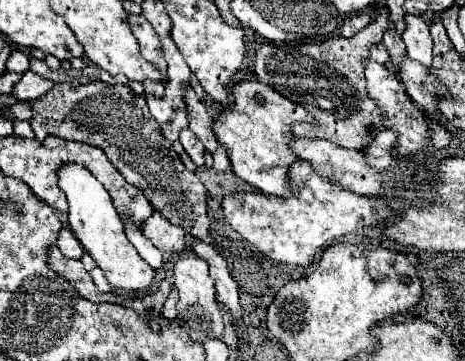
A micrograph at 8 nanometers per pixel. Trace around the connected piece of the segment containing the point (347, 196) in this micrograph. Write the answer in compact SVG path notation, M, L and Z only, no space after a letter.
M297 160L289 170L289 178L293 186L293 194L289 198L265 196L261 192L239 192L223 198L227 224L275 262L309 266L327 242L395 214L383 198L355 194L329 178L323 178L307 160Z

